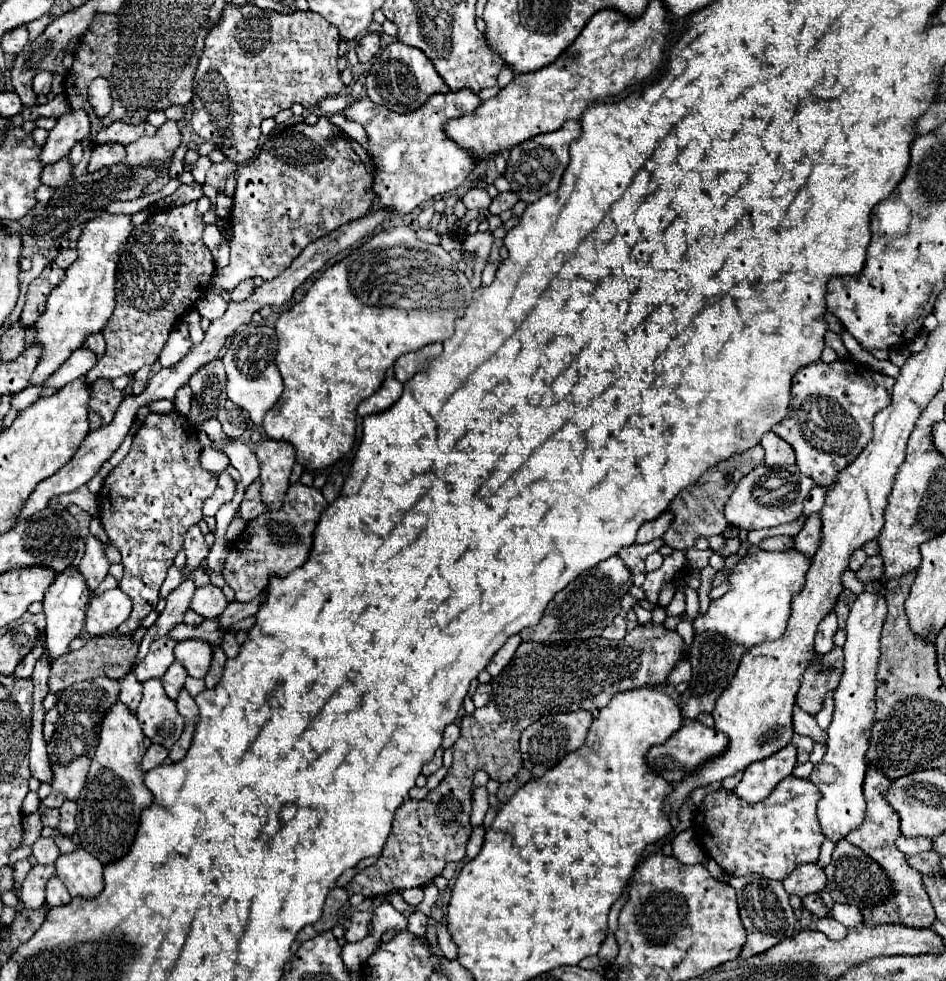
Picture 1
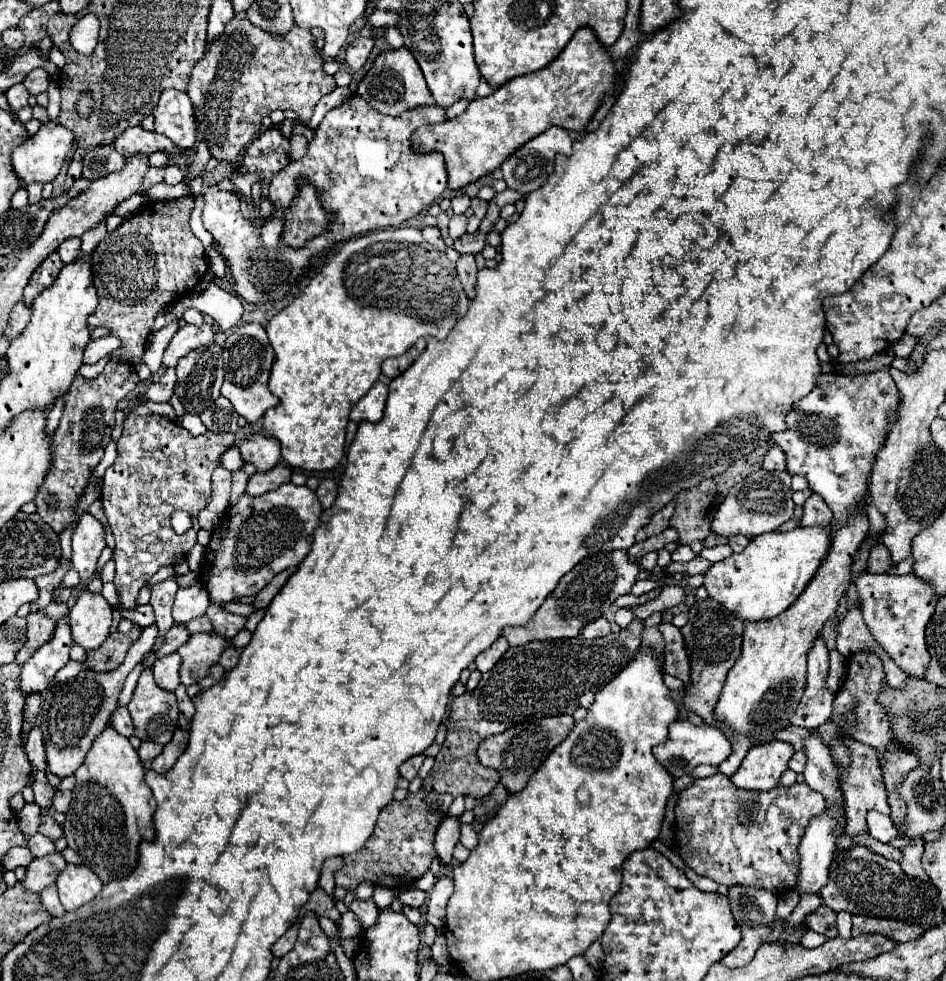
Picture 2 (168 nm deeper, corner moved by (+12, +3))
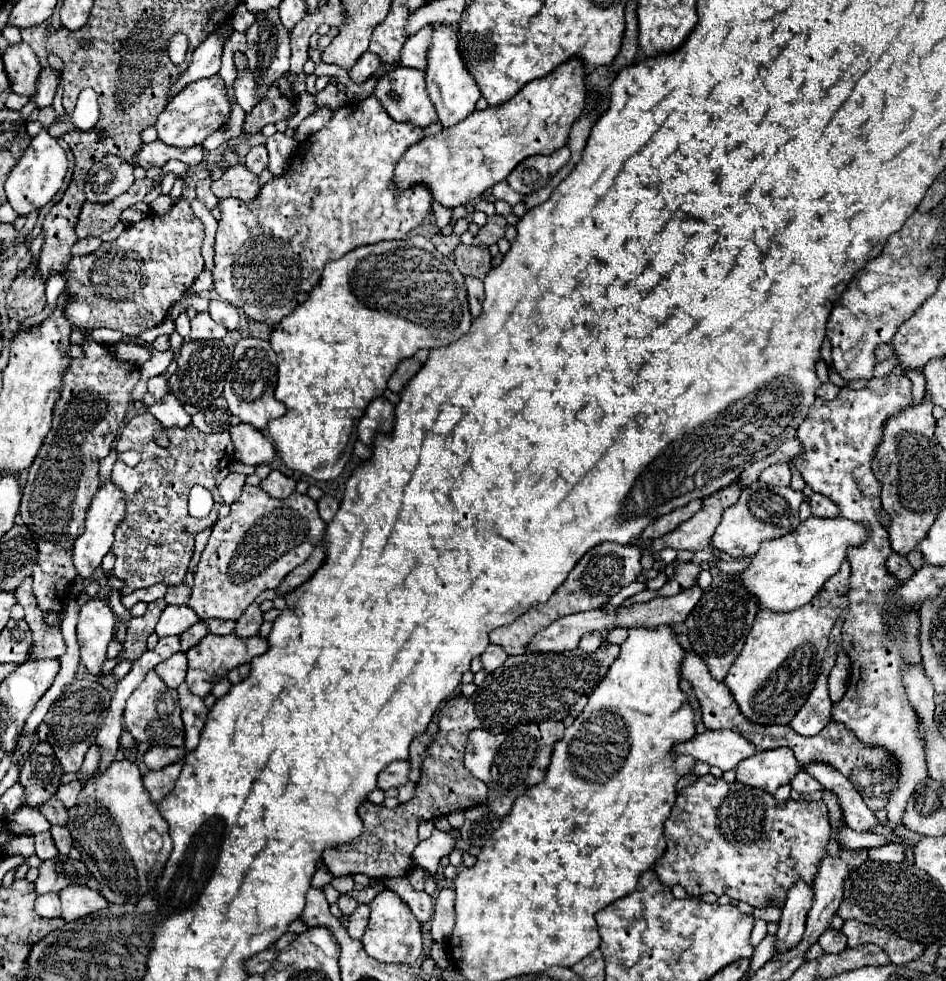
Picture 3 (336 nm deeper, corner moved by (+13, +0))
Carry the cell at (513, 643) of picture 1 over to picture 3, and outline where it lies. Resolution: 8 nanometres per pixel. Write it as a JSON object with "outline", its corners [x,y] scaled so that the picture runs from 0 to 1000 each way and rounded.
{"outline":[[[516,656],[514,665],[507,669],[514,685],[522,685],[522,681],[526,681],[535,671],[537,671],[537,667],[535,667],[533,661],[526,659],[526,656]]]}

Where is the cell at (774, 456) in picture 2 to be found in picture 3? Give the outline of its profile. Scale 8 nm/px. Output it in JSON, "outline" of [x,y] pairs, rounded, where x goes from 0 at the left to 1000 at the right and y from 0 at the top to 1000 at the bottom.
{"outline":[[[816,473],[812,475],[803,487],[803,491],[814,493],[814,495],[835,495],[835,479],[833,473]]]}

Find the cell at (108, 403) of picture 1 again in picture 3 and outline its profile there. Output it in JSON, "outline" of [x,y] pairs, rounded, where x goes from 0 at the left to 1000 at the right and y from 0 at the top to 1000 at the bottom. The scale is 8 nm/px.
{"outline":[[[95,343],[87,347],[85,355],[89,363],[78,365],[78,369],[74,369],[74,377],[70,379],[70,385],[66,387],[68,393],[66,393],[61,412],[57,412],[57,418],[55,418],[53,442],[49,444],[49,451],[44,451],[44,457],[30,479],[30,491],[27,491],[25,508],[21,514],[23,532],[30,536],[32,544],[36,544],[36,552],[40,557],[40,569],[34,581],[36,608],[44,622],[47,634],[55,640],[63,640],[66,616],[80,587],[80,579],[76,575],[76,557],[78,557],[78,550],[89,540],[89,528],[91,528],[93,516],[97,512],[97,506],[106,497],[106,485],[104,485],[106,469],[112,467],[114,461],[118,459],[118,453],[125,446],[125,438],[135,422],[137,400],[148,387],[148,375],[144,371],[125,367],[114,353],[104,351]]]}

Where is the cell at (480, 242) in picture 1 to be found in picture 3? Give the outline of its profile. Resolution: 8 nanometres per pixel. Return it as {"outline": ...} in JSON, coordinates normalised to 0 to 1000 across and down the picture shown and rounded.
{"outline":[[[493,283],[493,294],[495,294],[497,318],[499,322],[505,322],[510,318],[510,308],[512,308],[512,290],[505,283]]]}

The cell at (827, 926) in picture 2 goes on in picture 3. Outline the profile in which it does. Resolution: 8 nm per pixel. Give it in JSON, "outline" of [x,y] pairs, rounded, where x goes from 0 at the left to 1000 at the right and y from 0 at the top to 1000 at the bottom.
{"outline":[[[873,948],[867,954],[865,962],[869,964],[869,968],[873,972],[888,972],[890,968],[894,968],[894,954],[890,950],[886,950],[886,948]]]}

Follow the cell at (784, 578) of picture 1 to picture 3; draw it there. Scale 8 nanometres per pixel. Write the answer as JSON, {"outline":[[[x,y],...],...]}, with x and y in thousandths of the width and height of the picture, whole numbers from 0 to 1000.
{"outline":[[[856,526],[837,544],[831,544],[822,550],[805,552],[803,563],[795,569],[793,579],[784,585],[778,585],[776,589],[780,589],[789,597],[789,601],[793,601],[801,610],[803,620],[812,620],[812,622],[820,622],[820,624],[835,624],[835,622],[841,622],[841,620],[850,618],[852,614],[856,614],[860,610],[860,606],[867,603],[867,599],[873,595],[873,591],[888,581],[890,573],[894,571],[896,559],[909,557],[915,548],[918,548],[918,536],[913,536],[909,532],[901,532],[890,526],[884,526],[884,528]]]}

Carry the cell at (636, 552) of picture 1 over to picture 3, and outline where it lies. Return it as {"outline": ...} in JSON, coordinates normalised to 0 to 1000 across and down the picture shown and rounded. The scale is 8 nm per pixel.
{"outline":[[[770,495],[759,504],[746,508],[744,518],[738,524],[721,532],[712,542],[690,550],[687,556],[688,563],[696,564],[702,559],[734,561],[734,563],[744,561],[751,555],[751,548],[755,546],[755,540],[763,530],[763,522],[776,516],[776,512],[782,508],[782,502],[784,495]]]}

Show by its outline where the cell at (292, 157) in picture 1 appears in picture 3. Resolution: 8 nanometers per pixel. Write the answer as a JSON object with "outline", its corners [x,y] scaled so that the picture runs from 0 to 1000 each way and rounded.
{"outline":[[[275,147],[275,149],[268,149],[268,151],[262,155],[258,169],[260,169],[264,175],[268,175],[268,177],[277,177],[281,165],[283,165],[283,153],[281,153],[279,147]]]}

